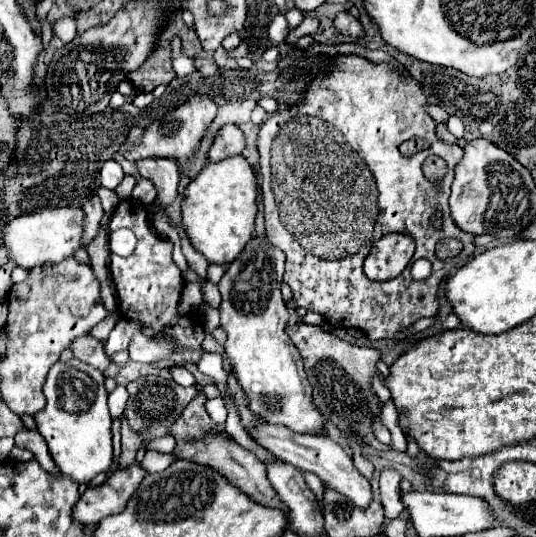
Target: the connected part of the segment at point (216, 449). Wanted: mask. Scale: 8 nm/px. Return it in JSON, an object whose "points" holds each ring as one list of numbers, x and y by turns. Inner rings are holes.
{"points":[[198,391,198,395,184,409,184,415,176,421,176,427,172,427,170,431,170,435,176,437,174,453,178,455,178,459,188,459,194,463,208,463,208,467,216,467,216,471,224,471,224,475,228,475,232,483,236,483,244,493,250,493,258,503,268,503,268,507,284,507,284,503,280,503,276,491,268,483,264,463,260,463,250,451,240,447,224,431,216,429,216,423,210,419,206,411,206,401,208,399,204,391]]}

